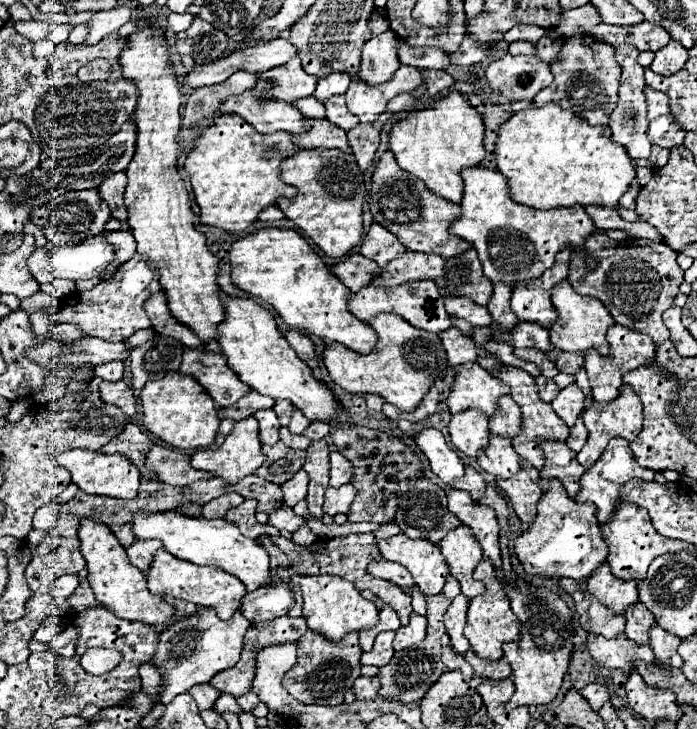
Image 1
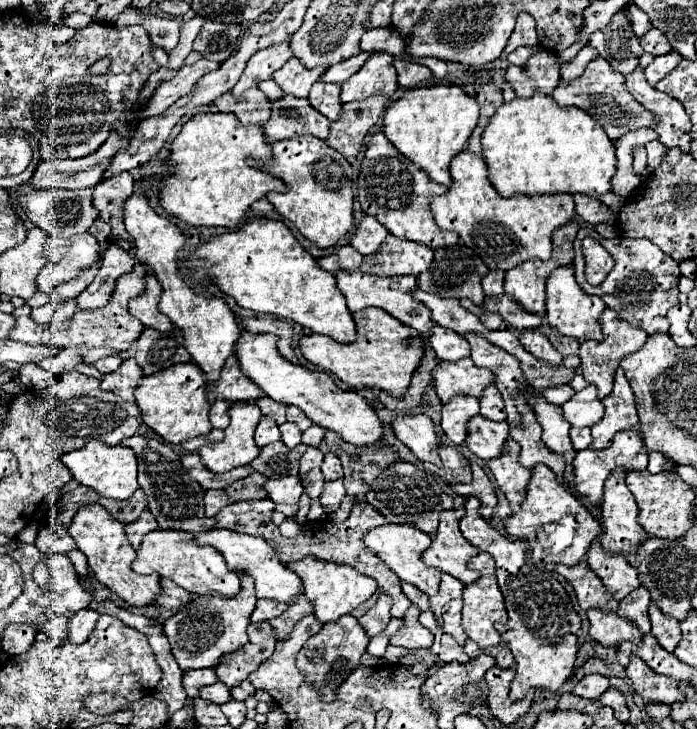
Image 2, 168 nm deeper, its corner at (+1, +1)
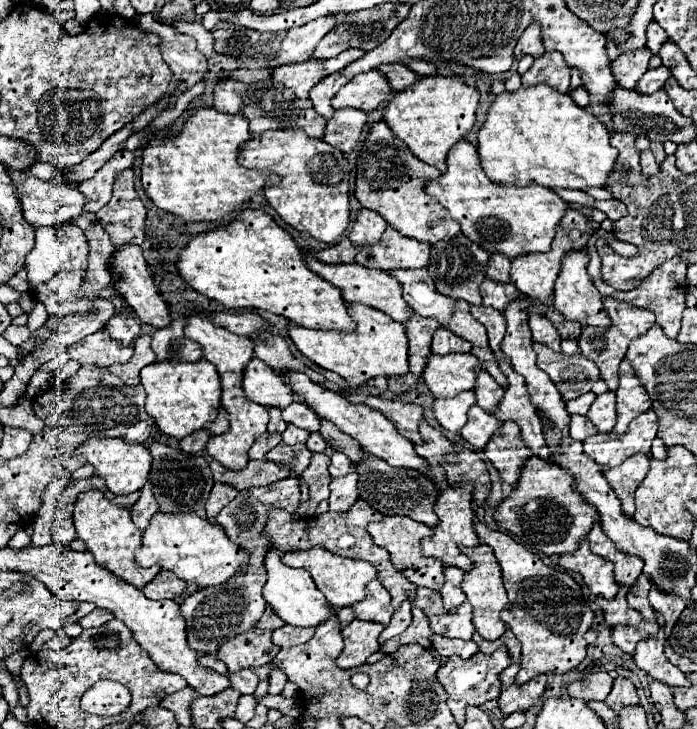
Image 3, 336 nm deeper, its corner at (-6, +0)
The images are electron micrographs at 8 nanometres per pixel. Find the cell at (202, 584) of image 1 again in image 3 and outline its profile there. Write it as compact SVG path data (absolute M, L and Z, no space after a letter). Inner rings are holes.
M157 512L143 532L143 544L137 550L135 560L143 568L159 564L165 570L175 572L181 580L193 582L197 586L215 586L235 576L235 572L243 564L247 564L249 554L239 544L231 542L219 524L205 520L195 512L187 514Z

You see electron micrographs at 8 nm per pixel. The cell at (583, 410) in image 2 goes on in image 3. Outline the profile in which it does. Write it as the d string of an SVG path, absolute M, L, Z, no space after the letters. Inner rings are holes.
M605 392L601 396L597 396L595 404L591 406L587 418L597 426L599 432L611 432L615 426L615 392Z

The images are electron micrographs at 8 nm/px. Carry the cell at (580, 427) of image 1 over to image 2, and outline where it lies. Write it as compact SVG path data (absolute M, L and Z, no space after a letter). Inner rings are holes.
M572 427L570 429L570 439L572 439L572 447L576 451L582 451L582 449L586 449L590 445L592 435L590 435L590 429L576 429L576 427Z

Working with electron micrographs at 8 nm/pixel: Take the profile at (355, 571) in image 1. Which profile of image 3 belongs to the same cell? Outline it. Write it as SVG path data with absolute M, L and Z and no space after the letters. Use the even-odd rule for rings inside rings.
M357 500L351 506L349 512L325 512L325 514L319 514L319 516L313 516L313 518L301 518L297 514L289 514L285 510L275 510L275 512L271 512L271 520L267 522L265 536L281 552L307 550L307 548L313 548L313 546L323 546L333 554L347 556L347 558L361 558L361 560L371 562L377 568L381 584L391 594L391 606L399 608L399 604L403 600L415 598L415 584L411 584L407 578L403 578L399 572L395 572L395 568L389 560L389 552L385 548L379 548L379 546L373 544L373 540L367 532L367 524L381 520L381 518L383 516L377 510L373 510L369 504L365 504L363 500Z

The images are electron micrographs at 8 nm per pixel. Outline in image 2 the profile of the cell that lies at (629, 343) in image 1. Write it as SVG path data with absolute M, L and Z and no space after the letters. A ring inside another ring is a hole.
M606 309L600 317L600 325L602 325L602 333L604 333L604 341L598 343L598 341L584 341L580 343L580 359L582 359L582 375L584 379L594 385L598 389L598 399L604 399L610 391L612 391L612 385L614 385L614 373L620 365L620 361L638 351L646 339L648 339L648 333L644 329L638 329L638 327L632 327L630 323L624 323L624 319L618 319L616 313L612 309Z

